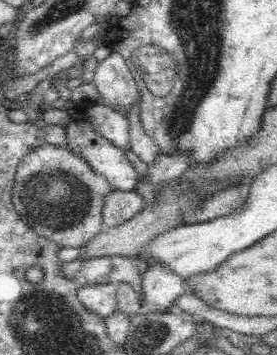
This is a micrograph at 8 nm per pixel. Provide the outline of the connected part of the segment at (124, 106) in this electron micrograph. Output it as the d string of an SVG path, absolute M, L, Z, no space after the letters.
M115 51L95 69L93 82L102 101L126 118L133 105L141 103L142 89L134 81L135 76L126 65L126 60Z

